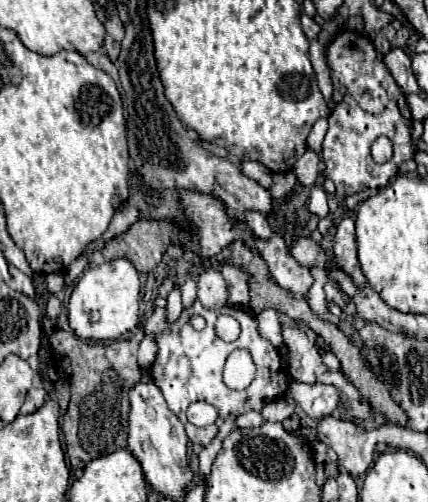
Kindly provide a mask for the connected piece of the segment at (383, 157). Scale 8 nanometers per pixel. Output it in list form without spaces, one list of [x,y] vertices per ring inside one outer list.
[[[380,136],[371,146],[371,155],[377,163],[384,163],[389,159],[389,157],[391,158],[392,154],[392,143],[385,136]]]

